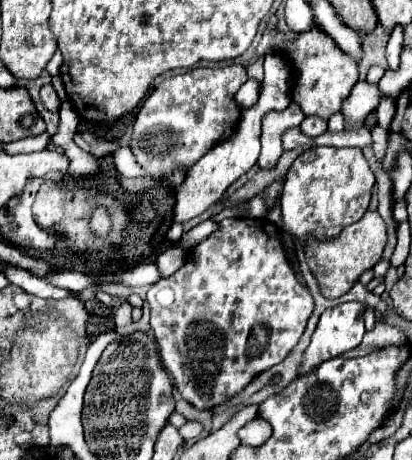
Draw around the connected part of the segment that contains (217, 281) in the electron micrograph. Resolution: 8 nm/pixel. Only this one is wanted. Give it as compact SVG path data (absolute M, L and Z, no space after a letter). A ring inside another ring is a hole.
M226 218L226 220L222 220L218 224L218 230L214 230L206 240L196 244L196 252L192 250L192 256L188 254L186 264L178 272L174 272L168 280L162 278L156 284L152 284L152 288L148 290L148 304L150 304L150 312L152 312L150 324L152 324L152 330L156 334L156 342L158 342L162 362L164 362L166 370L174 376L176 388L182 394L182 398L198 410L206 410L206 408L214 408L214 406L222 404L224 400L242 392L246 388L246 384L256 374L260 374L262 370L268 370L274 364L282 362L288 356L288 352L298 344L298 340L300 340L300 336L306 328L306 320L308 320L308 316L312 314L312 308L314 308L314 300L310 296L310 290L296 278L294 270L290 268L290 264L284 256L280 230L272 222L268 222L266 218Z

